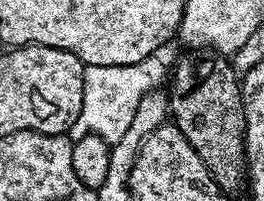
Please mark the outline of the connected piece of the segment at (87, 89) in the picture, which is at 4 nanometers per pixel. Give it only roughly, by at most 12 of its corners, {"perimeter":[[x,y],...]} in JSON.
{"perimeter":[[160,56],[85,66],[82,112],[70,128],[110,144],[165,82]]}

